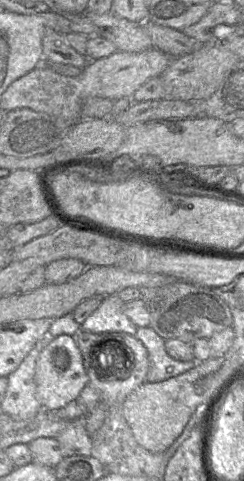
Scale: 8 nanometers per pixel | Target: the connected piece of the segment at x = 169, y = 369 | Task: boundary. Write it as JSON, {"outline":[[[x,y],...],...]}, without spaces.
{"outline":[[[138,327],[134,335],[148,352],[149,369],[145,382],[157,383],[176,377],[193,369],[197,362],[178,361],[166,352],[165,339],[161,338],[151,327]]]}

